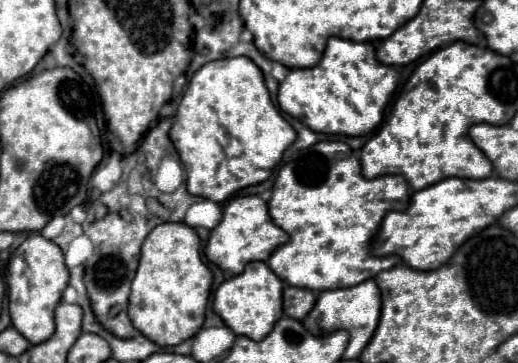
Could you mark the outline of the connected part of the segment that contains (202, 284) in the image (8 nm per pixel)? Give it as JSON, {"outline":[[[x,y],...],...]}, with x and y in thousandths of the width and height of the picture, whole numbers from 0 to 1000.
{"outline":[[[357,612],[307,617],[272,678],[272,716],[249,815],[249,876],[303,953],[342,953],[388,909],[407,782],[411,749],[388,716],[380,639]]]}

